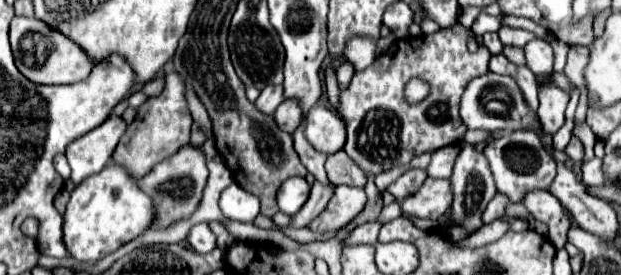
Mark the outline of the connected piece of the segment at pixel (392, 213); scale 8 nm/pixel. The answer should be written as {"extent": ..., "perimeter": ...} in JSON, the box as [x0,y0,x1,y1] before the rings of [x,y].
{"extent":[379,201,401,223],"perimeter":[[[395,201],[395,203],[387,205],[387,207],[383,207],[383,211],[381,211],[381,215],[379,215],[379,221],[381,221],[381,223],[389,223],[389,221],[397,219],[399,215],[401,215],[401,211],[399,211],[399,201]]]}

